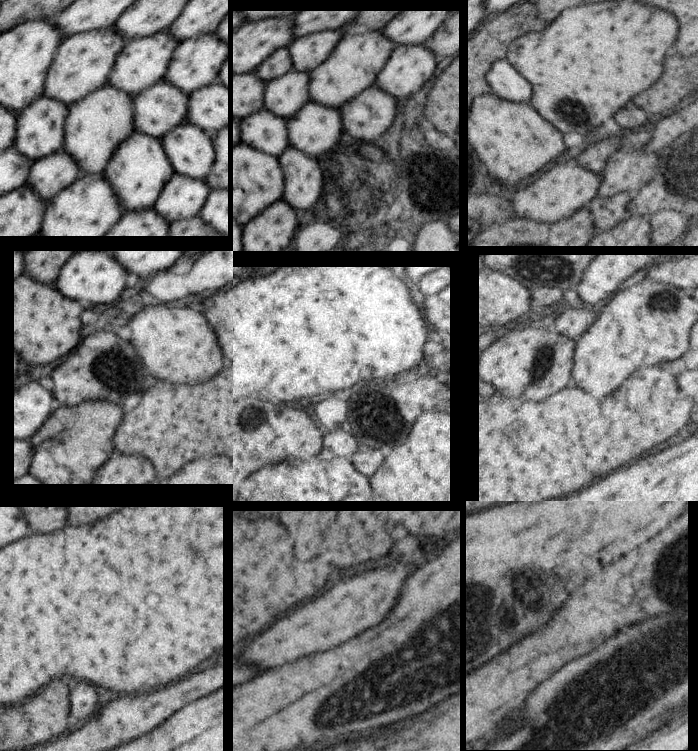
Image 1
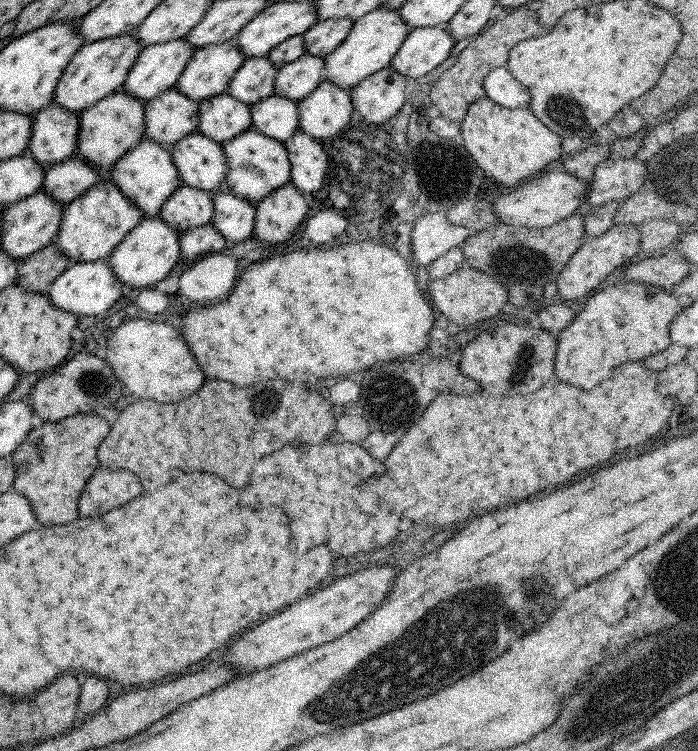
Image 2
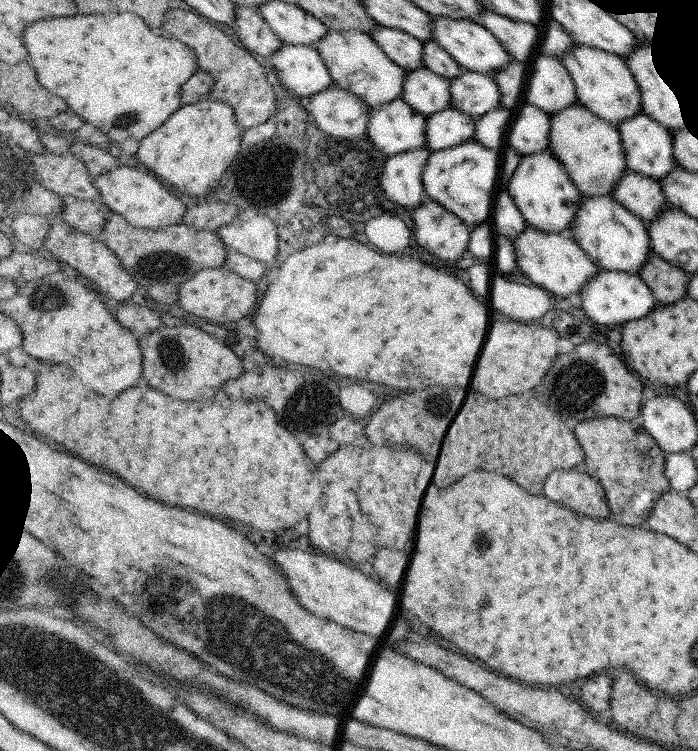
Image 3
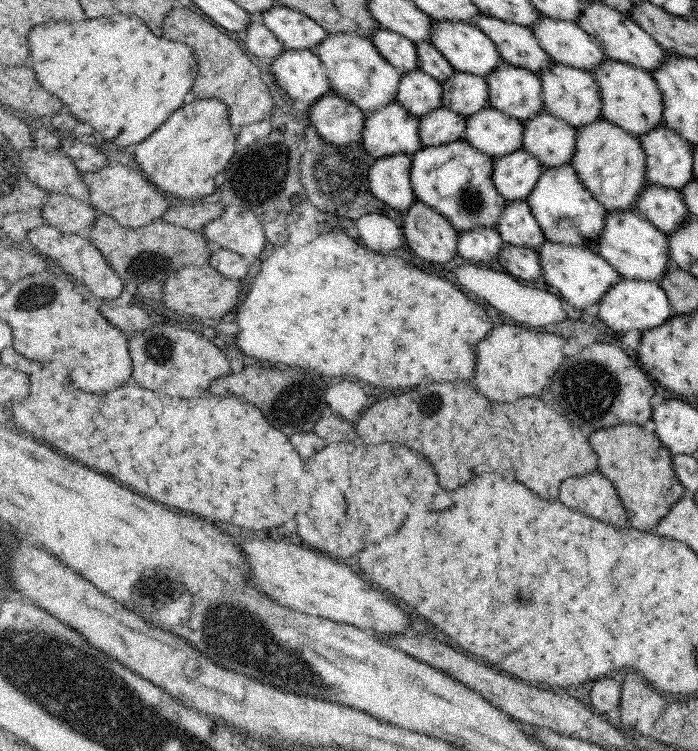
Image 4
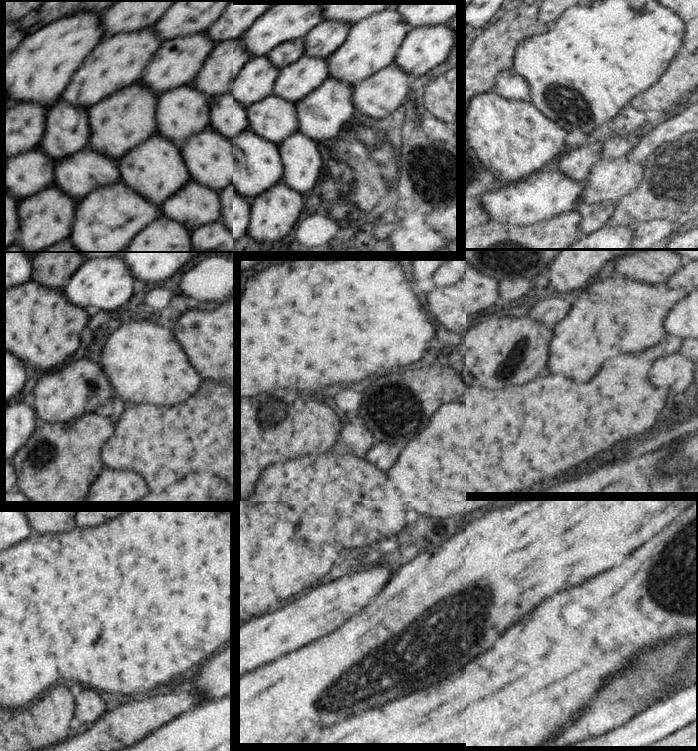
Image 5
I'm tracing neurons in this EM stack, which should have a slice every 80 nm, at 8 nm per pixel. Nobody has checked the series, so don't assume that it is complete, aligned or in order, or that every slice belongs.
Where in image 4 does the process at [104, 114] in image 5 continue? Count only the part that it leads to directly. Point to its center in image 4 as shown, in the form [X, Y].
[609, 162]

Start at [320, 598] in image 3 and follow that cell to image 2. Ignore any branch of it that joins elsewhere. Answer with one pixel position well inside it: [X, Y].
[328, 613]

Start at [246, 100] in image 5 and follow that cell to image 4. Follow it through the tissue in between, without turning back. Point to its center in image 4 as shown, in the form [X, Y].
[464, 95]

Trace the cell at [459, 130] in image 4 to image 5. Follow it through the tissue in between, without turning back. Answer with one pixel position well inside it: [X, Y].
[274, 118]

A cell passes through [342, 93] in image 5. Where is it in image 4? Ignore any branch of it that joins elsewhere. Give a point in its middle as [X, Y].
[391, 131]

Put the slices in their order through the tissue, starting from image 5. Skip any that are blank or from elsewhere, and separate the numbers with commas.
5, 2, 1, 3, 4

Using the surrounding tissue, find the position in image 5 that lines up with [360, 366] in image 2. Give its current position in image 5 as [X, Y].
[368, 376]

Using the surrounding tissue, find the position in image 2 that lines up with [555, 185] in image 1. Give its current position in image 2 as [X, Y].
[553, 190]

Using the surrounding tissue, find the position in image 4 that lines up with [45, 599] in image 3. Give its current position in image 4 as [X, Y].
[40, 598]

